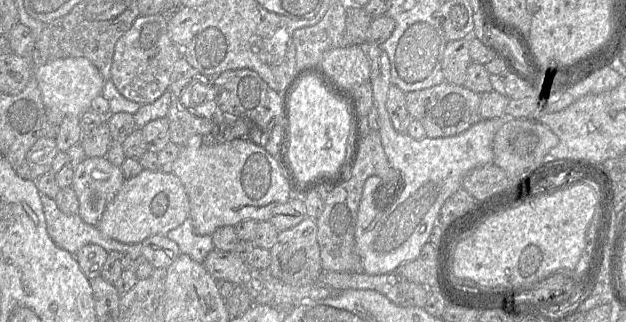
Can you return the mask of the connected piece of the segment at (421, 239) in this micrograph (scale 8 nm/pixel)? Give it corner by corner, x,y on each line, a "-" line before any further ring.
363,44
360,46
364,46
366,55
369,59
370,62
370,83
372,86
372,91
373,91
373,104
376,107
378,111
378,116
379,116
379,133
383,145
383,149
385,151
385,154
388,158
388,161
393,169
399,172
401,176
401,184
389,184
389,185
384,185
382,179
379,176
370,176
363,188
363,193
358,209
358,215
357,215
357,224
356,224
356,229
355,229
355,244
357,247
358,254
361,256
362,261
363,261
363,266
364,266
364,273
369,274
369,275
382,275
382,274
387,274
387,273
393,273
397,270
397,268
407,262
415,260
421,253
421,250
423,246
429,242
431,232
433,230
433,227
436,225
438,222
438,216
439,212
441,210
441,207
443,206
444,202
452,195
454,194
457,190
459,190
462,187
462,182
463,178
473,169
477,167
482,167
485,166
486,164
493,164
494,162
494,152
493,152
493,140
495,137
495,134
499,131
499,129
510,119
514,118
509,118
506,116
501,116
498,118
494,119
481,119
479,122
475,123
472,125
470,128
465,130
464,132
454,135
454,136
447,136
447,137
437,137
437,138
429,138
425,137
423,139
414,139
410,137
407,133
400,133
394,129
392,126
387,108
386,108
386,102
387,102
387,97
388,97
388,91
389,87
391,85
390,82
390,77
391,77
391,66
390,66
390,61
388,58
388,55
386,52
381,49
379,45
375,44

